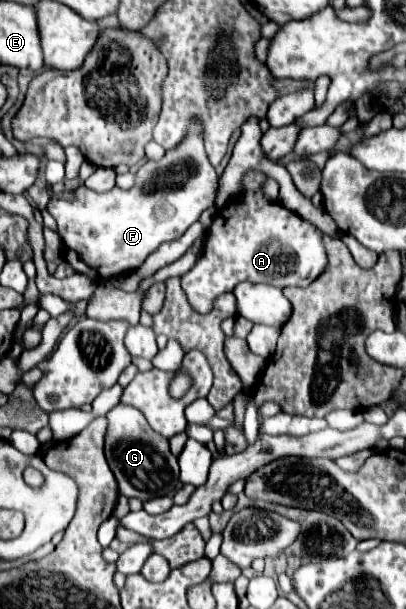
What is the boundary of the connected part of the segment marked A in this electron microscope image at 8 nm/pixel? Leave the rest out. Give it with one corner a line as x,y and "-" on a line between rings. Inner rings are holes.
249,170
241,180
241,192
237,198
233,198
227,206
217,208
213,222
209,226
209,232
205,232
203,238
203,250
195,266
181,276
181,286
191,302
191,306
197,312
209,312
211,300
223,292
233,292
233,288
239,282
263,282
277,288
285,286
297,286
305,288
309,286
327,266
327,256
323,252
323,242
319,240
321,230
315,228
311,222
303,220
299,214
289,212
279,202
271,200
263,192
267,176
259,170

